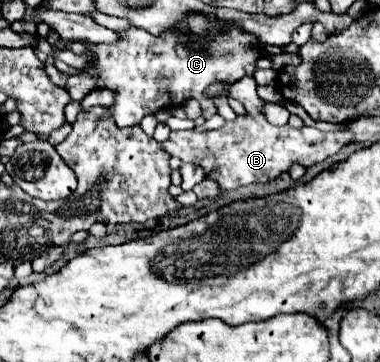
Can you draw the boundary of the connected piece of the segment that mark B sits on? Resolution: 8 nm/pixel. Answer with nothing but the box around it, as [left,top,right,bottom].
[162,75,348,189]

